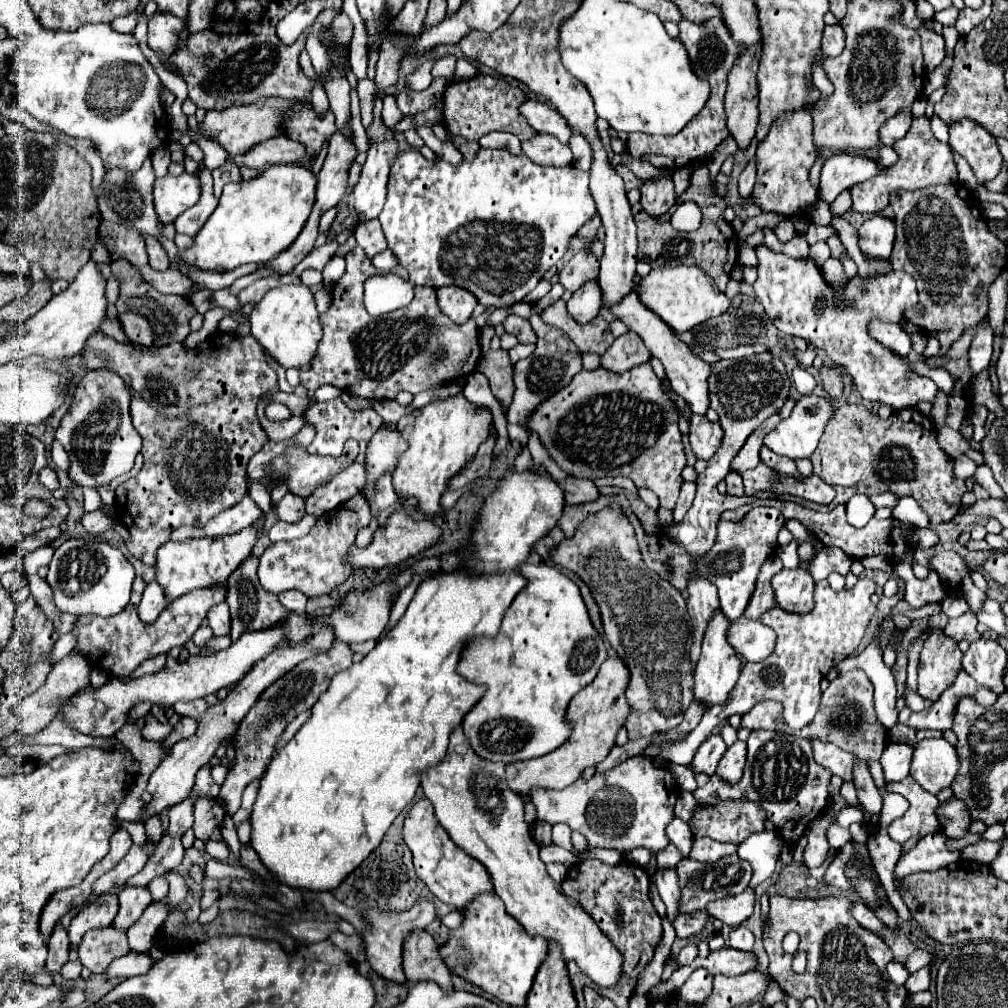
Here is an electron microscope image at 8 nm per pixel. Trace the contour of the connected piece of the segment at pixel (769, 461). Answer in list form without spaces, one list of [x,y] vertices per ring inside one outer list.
[[[763,447],[763,449],[761,449],[761,461],[763,461],[765,465],[769,465],[769,467],[781,471],[781,473],[785,473],[785,475],[799,477],[799,471],[795,469],[793,459],[789,459],[789,457],[781,457],[781,455],[773,453],[773,451],[769,451],[769,447]]]

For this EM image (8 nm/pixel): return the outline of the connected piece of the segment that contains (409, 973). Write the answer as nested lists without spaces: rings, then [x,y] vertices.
[[[413,929],[403,945],[403,971],[409,981],[437,981],[443,989],[453,989],[451,973],[439,955],[439,943],[425,931]]]

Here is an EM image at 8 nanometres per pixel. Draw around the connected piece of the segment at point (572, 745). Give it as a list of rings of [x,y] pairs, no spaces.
[[[609,657],[601,665],[593,683],[581,689],[569,705],[567,717],[569,721],[573,721],[573,733],[569,741],[545,757],[539,757],[533,761],[509,763],[507,767],[509,787],[519,795],[523,793],[527,795],[529,789],[533,787],[565,789],[567,785],[577,781],[587,767],[597,767],[615,747],[615,737],[631,713],[627,697],[625,697],[625,689],[629,687],[629,681],[631,681],[631,675],[629,675],[627,665],[619,657]]]

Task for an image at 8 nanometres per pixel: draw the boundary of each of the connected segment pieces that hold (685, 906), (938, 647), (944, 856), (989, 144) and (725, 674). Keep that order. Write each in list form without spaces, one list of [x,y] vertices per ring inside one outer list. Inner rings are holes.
[[[737,855],[723,857],[721,861],[717,861],[713,865],[699,863],[693,859],[681,859],[677,863],[677,875],[681,881],[681,913],[693,913],[693,911],[705,909],[705,905],[709,901],[723,899],[723,897],[745,891],[745,887],[751,881],[751,865],[743,859],[739,859]]]
[[[933,629],[933,637],[925,641],[921,659],[919,659],[919,695],[931,701],[937,701],[937,697],[955,681],[955,677],[961,671],[961,659],[963,653],[957,647],[957,643],[951,637],[945,637],[941,629]]]
[[[931,833],[923,837],[903,859],[895,865],[895,879],[901,879],[909,873],[917,871],[937,871],[945,865],[961,861],[963,851],[947,849],[947,835],[945,833]]]
[[[961,121],[949,127],[949,143],[971,165],[979,185],[995,179],[1003,165],[995,135],[975,121]]]
[[[717,609],[713,613],[713,617],[709,619],[709,623],[707,623],[703,645],[701,645],[701,657],[699,657],[697,665],[695,665],[695,689],[693,689],[695,699],[701,701],[707,707],[725,701],[727,693],[733,689],[733,685],[735,685],[735,681],[739,677],[739,671],[741,671],[739,653],[727,641],[729,627],[731,627],[731,621],[725,617],[725,613],[721,609]]]

